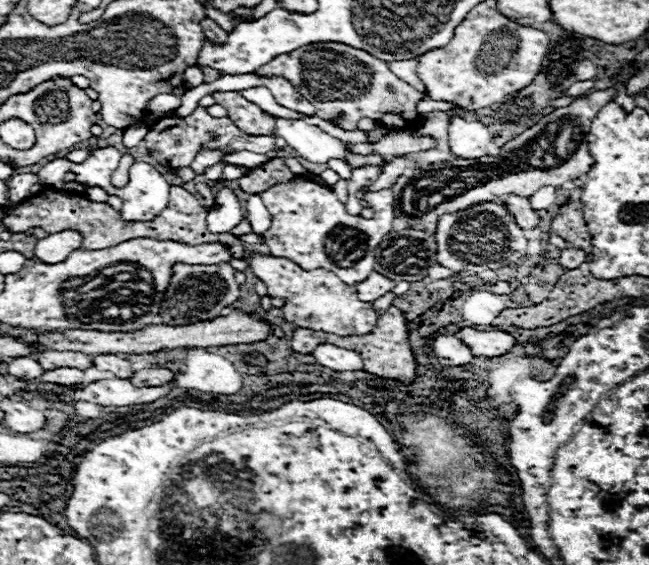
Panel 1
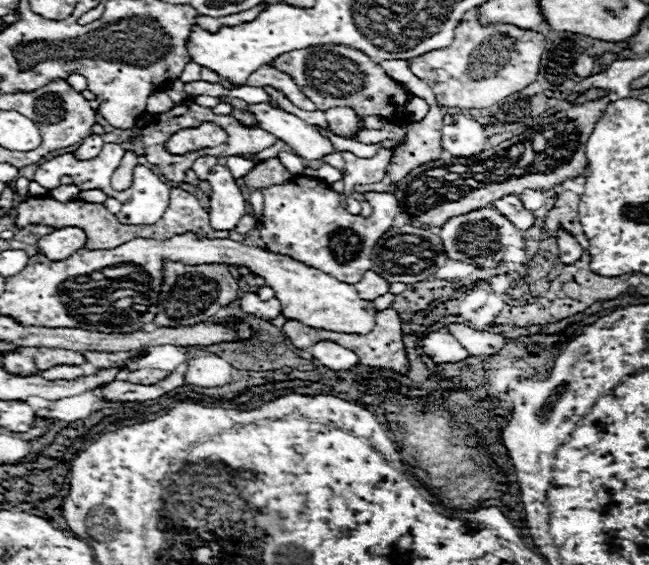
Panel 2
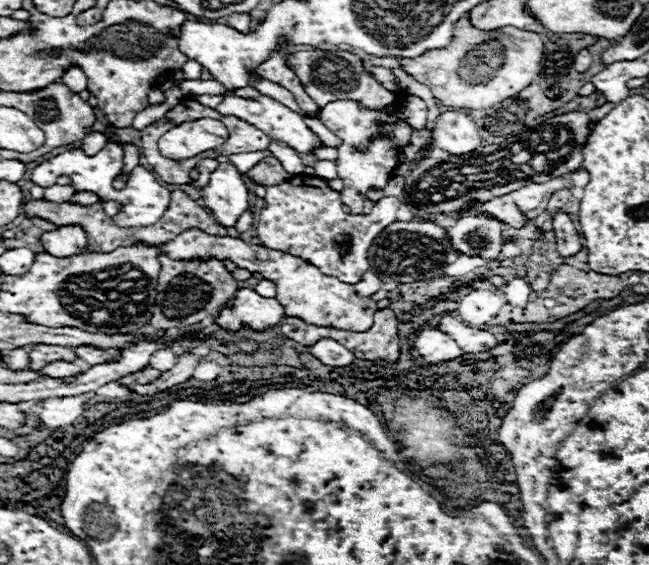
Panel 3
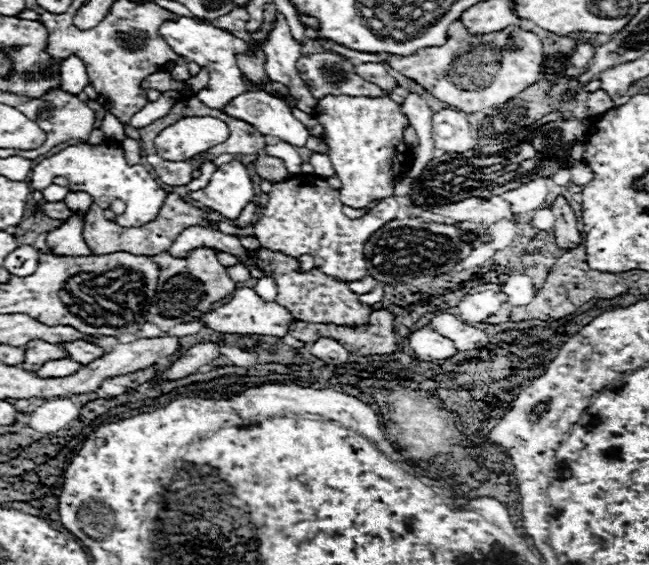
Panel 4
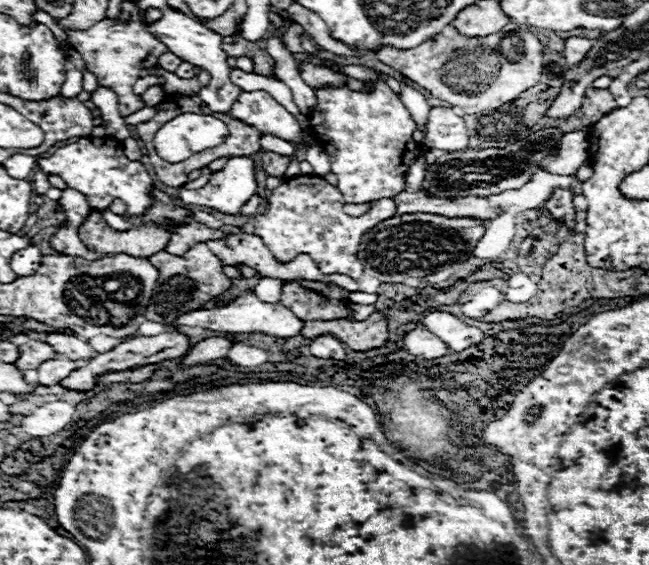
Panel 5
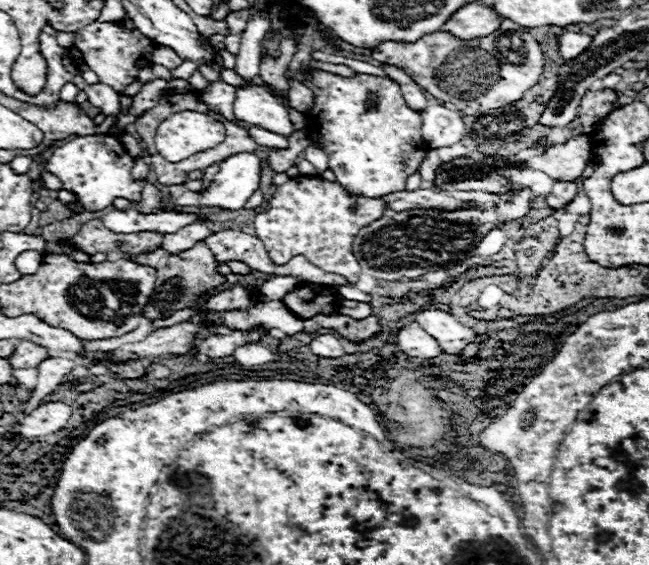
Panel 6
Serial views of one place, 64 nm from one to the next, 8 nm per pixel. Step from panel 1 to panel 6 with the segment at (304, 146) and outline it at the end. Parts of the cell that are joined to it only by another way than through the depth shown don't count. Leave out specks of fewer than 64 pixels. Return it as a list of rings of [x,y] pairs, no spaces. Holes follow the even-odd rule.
[[[238,86],[234,98],[234,116],[250,126],[268,128],[270,132],[282,136],[294,132],[286,108],[264,86]]]

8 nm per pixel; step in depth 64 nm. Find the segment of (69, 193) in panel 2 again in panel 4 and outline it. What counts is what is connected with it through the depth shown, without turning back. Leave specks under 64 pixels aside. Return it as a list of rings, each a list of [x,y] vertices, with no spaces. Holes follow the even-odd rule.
[[[51,184],[42,193],[44,199],[48,202],[62,202],[69,191],[68,187]]]

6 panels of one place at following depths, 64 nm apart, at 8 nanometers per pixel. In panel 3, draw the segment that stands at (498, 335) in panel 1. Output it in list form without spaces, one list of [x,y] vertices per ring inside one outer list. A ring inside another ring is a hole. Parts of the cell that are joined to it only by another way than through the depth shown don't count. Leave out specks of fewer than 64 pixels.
[[[442,314],[438,320],[438,330],[452,336],[452,340],[456,340],[456,344],[468,354],[468,352],[486,352],[490,348],[496,346],[496,336],[486,332],[486,330],[478,330],[472,328],[448,314]]]

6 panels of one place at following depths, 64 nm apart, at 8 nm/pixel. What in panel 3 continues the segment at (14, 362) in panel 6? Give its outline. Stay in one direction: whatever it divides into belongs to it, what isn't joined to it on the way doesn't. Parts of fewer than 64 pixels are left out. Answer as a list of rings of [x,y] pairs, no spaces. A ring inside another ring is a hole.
[[[34,344],[28,352],[32,370],[44,368],[44,364],[50,364],[52,360],[76,360],[76,354],[68,346],[48,346],[48,344]]]

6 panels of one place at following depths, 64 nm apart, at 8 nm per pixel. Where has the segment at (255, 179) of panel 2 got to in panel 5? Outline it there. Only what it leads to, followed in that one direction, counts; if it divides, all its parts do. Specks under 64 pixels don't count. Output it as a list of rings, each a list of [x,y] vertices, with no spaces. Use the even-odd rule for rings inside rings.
[[[274,152],[262,154],[262,166],[268,172],[268,176],[284,176],[288,162],[290,162],[288,156],[280,156],[280,154],[274,154]]]

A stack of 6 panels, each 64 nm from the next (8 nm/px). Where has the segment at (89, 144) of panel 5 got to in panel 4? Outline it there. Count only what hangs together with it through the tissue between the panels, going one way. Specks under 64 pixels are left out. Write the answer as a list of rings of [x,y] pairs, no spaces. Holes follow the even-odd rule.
[[[106,140],[104,144],[98,144],[98,146],[80,142],[76,146],[68,146],[62,152],[42,160],[36,168],[32,168],[32,178],[30,178],[32,190],[42,192],[46,186],[50,186],[54,176],[64,176],[70,182],[70,190],[88,192],[94,204],[98,204],[102,210],[106,210],[112,204],[112,200],[116,198],[122,200],[126,204],[126,212],[116,216],[116,222],[124,228],[144,226],[146,222],[150,222],[158,214],[166,198],[166,192],[150,176],[150,172],[142,164],[128,166],[124,158],[124,150],[120,148],[118,142],[112,142],[112,140]]]

